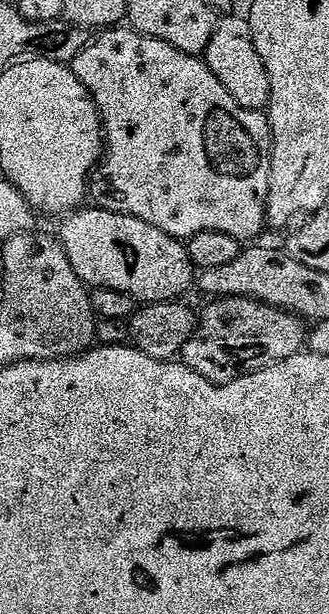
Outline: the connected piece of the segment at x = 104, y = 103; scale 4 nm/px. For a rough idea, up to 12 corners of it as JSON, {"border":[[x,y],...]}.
{"border":[[131,27],[70,63],[123,212],[177,239],[268,221],[272,129]]}

